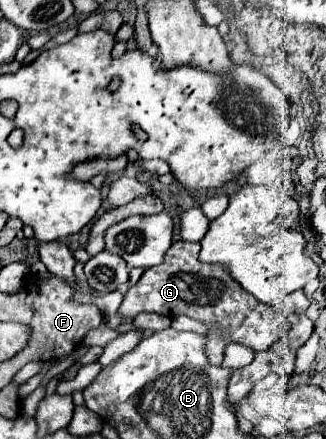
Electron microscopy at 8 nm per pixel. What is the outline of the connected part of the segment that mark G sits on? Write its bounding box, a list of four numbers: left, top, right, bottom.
[118,242,288,366]

